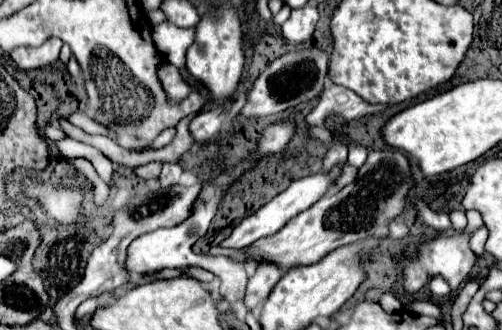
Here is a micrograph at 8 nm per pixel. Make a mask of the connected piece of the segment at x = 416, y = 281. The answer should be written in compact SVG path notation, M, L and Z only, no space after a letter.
M470 211L470 221L468 227L464 229L462 235L454 235L454 237L436 237L432 241L422 243L416 259L408 259L408 263L404 265L404 289L410 293L416 293L418 289L422 289L424 285L428 285L428 281L434 275L442 275L452 289L458 289L458 285L470 275L470 269L476 261L476 255L470 251L468 247L468 233L478 229L482 225L482 217L478 211Z

